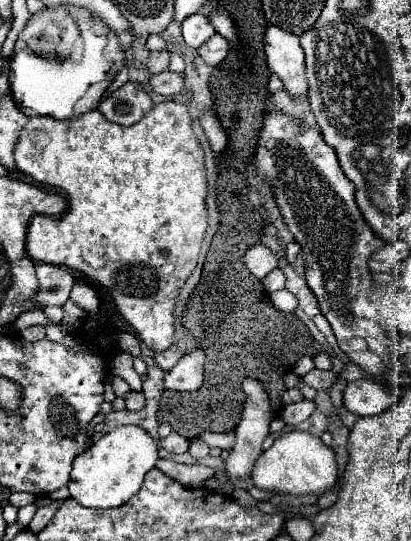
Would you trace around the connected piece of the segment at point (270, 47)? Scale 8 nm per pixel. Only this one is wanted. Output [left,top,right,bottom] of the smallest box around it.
[263,26,307,98]

